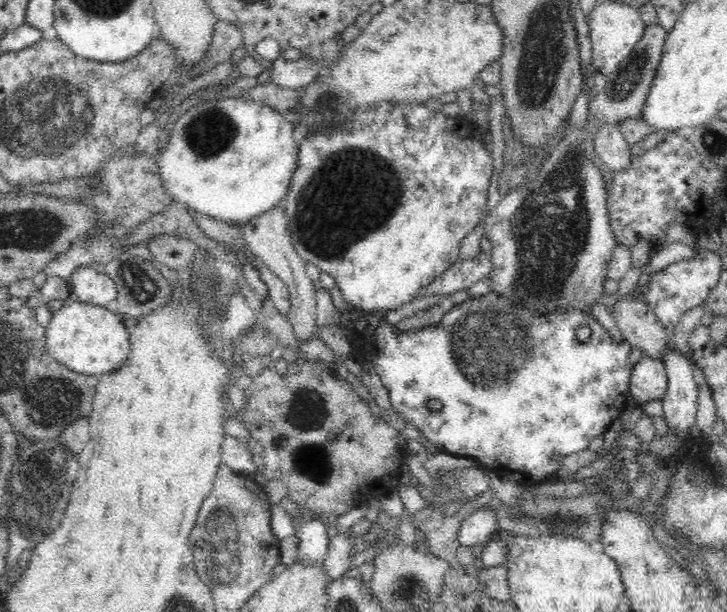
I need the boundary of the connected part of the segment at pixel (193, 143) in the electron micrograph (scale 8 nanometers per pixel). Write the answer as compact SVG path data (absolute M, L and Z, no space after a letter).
M226 98L191 106L176 120L166 148L158 153L164 189L176 204L181 202L193 212L241 226L273 206L284 206L300 150L294 141L295 130L278 110L253 99Z

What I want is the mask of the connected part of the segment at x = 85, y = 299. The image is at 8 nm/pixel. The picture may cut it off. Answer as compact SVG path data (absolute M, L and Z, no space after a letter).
M94 267L77 268L74 274L69 276L68 281L71 292L80 302L105 307L117 300L115 282Z

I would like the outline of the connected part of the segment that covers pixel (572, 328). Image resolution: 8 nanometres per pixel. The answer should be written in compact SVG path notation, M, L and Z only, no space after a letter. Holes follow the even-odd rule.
M490 292L484 296L469 296L461 304L448 304L448 312L440 319L440 322L420 329L397 330L395 324L389 325L381 321L380 326L374 332L373 339L378 352L376 352L372 364L390 395L394 410L400 416L421 430L427 441L436 448L444 450L450 455L479 460L486 470L495 472L504 480L511 480L520 485L538 485L545 481L548 482L550 479L553 480L560 461L554 460L552 456L561 456L563 459L564 456L588 448L591 440L606 432L612 421L621 416L630 396L628 390L631 370L628 368L628 360L630 360L633 346L626 339L616 342L608 334L608 330L598 323L593 314L578 309L552 309L545 315L538 315L532 309L526 309L502 295ZM582 325L589 326L591 329L591 337L588 342L581 342L576 337L576 328ZM432 400L440 401L443 407L439 411L433 412L426 405L430 404Z

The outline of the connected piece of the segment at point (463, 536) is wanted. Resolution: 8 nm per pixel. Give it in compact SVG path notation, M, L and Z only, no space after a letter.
M494 506L482 507L468 515L462 522L457 534L460 544L470 548L488 542L491 535L499 533L498 519Z

